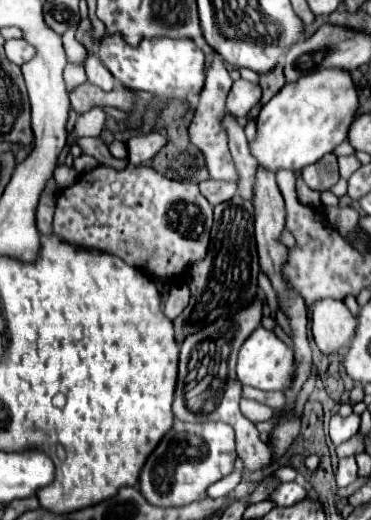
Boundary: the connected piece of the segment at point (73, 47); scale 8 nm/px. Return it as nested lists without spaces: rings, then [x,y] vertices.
[[[77,25],[69,27],[69,31],[63,33],[63,47],[65,47],[65,53],[67,53],[67,59],[73,61],[73,63],[83,63],[85,61],[85,49],[83,45],[75,39],[75,29]]]

